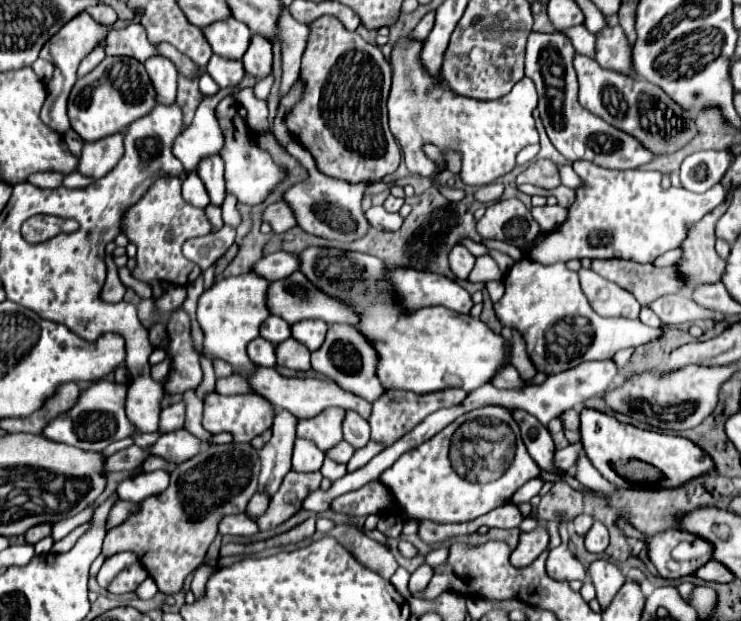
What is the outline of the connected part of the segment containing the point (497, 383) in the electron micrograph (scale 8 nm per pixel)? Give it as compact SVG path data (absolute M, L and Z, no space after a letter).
M505 364L493 378L491 378L491 384L495 388L521 388L525 382L519 378L517 370L511 366L511 364Z

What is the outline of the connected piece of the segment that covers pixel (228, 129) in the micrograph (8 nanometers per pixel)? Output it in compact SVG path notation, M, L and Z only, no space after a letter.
M235 106L235 122L229 122L229 118L225 118L223 112L217 116L217 120L225 134L225 146L219 152L225 160L225 188L231 194L235 194L237 200L243 204L259 204L285 178L285 172L271 160L267 152L263 152L257 146L251 146L249 142L251 132L243 122L243 118L237 114L237 106Z

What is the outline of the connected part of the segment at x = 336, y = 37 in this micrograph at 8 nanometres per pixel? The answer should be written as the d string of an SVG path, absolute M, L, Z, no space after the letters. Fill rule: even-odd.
M323 16L311 22L309 44L301 62L303 96L299 104L287 114L287 130L301 142L315 158L317 170L349 184L375 184L387 174L393 174L401 160L401 150L387 124L387 96L391 88L391 66L381 54L379 46L369 46L357 32L349 32L333 16Z

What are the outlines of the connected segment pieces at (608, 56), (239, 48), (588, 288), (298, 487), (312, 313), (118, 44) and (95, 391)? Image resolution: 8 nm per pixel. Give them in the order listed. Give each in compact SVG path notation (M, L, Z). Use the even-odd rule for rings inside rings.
M607 26L599 36L595 36L595 60L603 68L633 74L631 46L627 44L621 26Z
M233 16L227 20L219 20L215 24L209 24L207 28L201 28L201 32L209 42L213 54L219 54L231 60L241 60L251 40L251 30L247 28L247 24L235 20Z
M579 270L579 280L581 280L581 288L591 304L591 308L607 318L613 316L623 316L623 318L637 318L639 316L639 302L635 300L635 296L631 296L631 292L619 288L617 284L601 278L599 274L595 274L593 270Z
M289 472L283 480L283 484L279 486L279 492L275 492L275 496L271 496L269 500L269 508L265 510L265 514L261 514L257 518L257 524L261 530L269 530L281 522L285 522L289 516L293 516L299 508L303 498L317 490L321 484L323 476L321 472L311 472L311 474L299 474L299 472Z
M293 272L291 276L287 276L283 280L271 282L271 288L267 288L267 308L269 308L271 314L283 318L287 324L295 324L295 322L311 320L311 318L313 320L315 318L325 320L327 324L343 322L343 324L349 324L349 326L355 326L359 322L359 316L349 306L345 306L343 302L329 298L323 292L319 292L301 272Z
M131 22L119 28L119 34L109 34L105 40L105 50L109 56L131 56L139 62L159 56L155 44L149 42L145 28L139 22Z
M99 380L93 382L87 390L79 394L79 400L75 402L75 408L67 412L67 416L59 416L59 420L51 420L47 428L43 428L43 436L53 442L63 442L81 450L93 450L101 452L105 450L113 440L129 438L137 434L135 424L125 414L125 398L127 398L127 384Z

